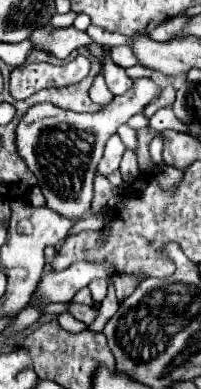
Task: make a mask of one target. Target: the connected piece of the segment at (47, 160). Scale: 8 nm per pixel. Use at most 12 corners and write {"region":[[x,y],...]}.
{"region":[[137,78],[95,114],[47,102],[17,146],[51,210],[87,214],[107,140],[159,96]]}

